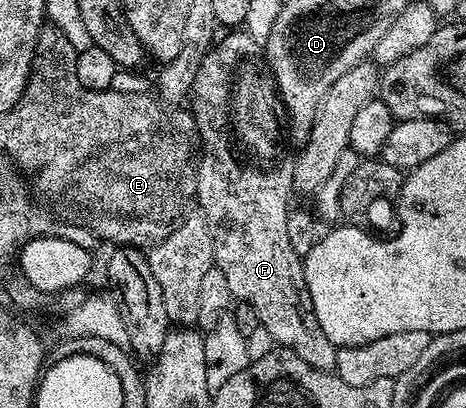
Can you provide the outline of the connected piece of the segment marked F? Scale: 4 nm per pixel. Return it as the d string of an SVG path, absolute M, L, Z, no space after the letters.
M234 29L223 34L211 46L204 61L200 61L200 69L196 69L196 81L188 96L188 110L196 121L200 140L200 158L196 163L194 181L196 203L202 206L199 207L200 214L206 219L210 230L214 246L214 266L220 269L220 273L224 273L228 289L232 289L235 300L248 303L252 305L252 309L256 309L260 326L268 329L279 348L296 353L296 357L300 357L300 361L308 361L312 369L333 372L338 348L332 341L328 341L328 337L324 337L324 329L320 329L320 321L316 321L312 297L306 288L303 256L298 255L296 249L292 249L292 241L288 241L288 217L292 210L290 195L294 191L293 170L286 166L278 167L275 171L245 171L230 148L232 88L236 83L234 70L241 65L242 59L256 54L257 51L259 54L260 45L246 30Z

